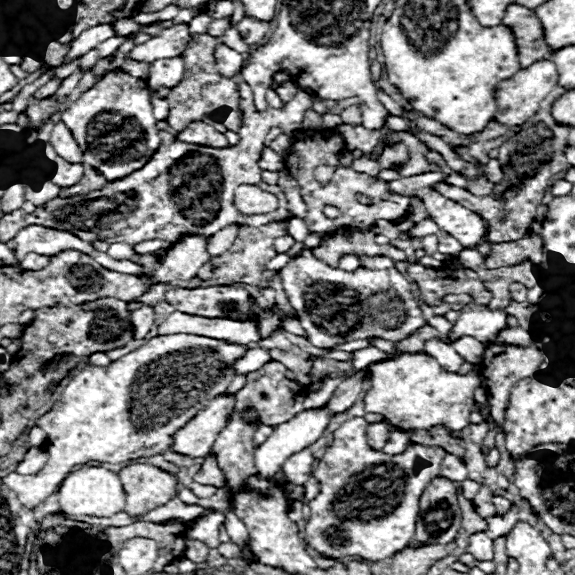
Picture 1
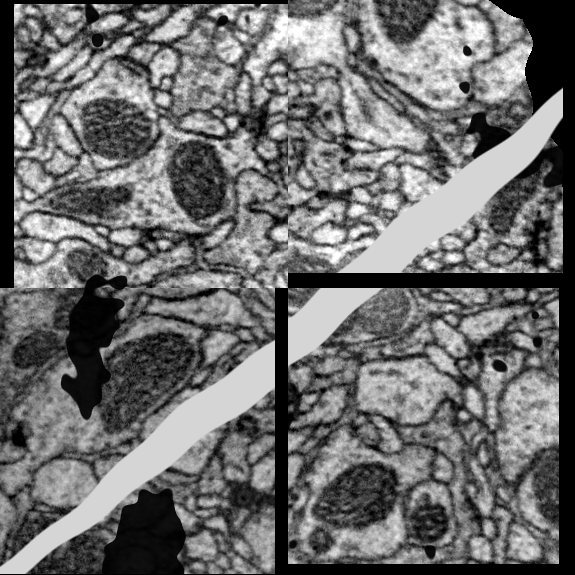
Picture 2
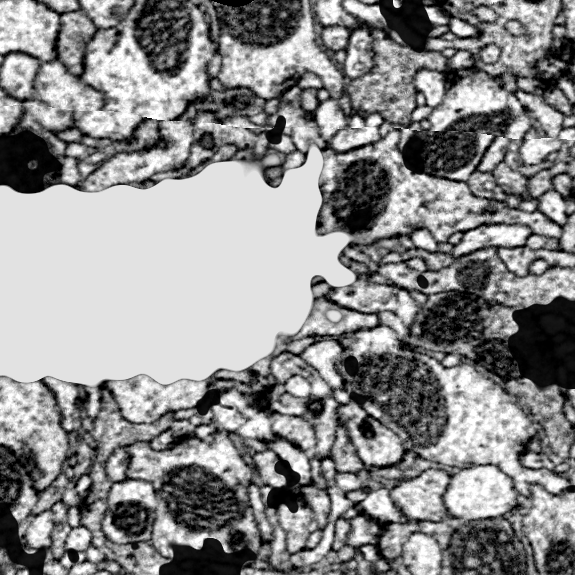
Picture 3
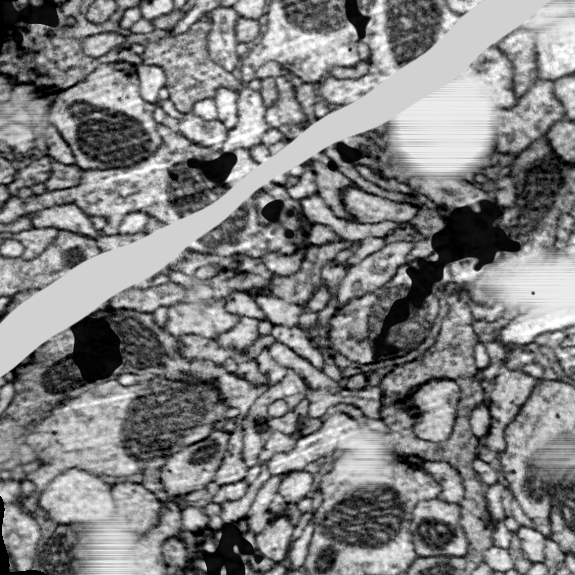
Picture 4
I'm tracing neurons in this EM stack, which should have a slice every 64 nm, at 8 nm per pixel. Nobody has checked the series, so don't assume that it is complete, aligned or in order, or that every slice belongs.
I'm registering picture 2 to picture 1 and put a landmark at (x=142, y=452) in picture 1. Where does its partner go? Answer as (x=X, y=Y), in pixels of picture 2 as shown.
(x=119, y=440)

